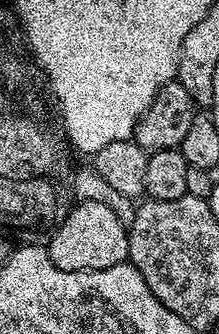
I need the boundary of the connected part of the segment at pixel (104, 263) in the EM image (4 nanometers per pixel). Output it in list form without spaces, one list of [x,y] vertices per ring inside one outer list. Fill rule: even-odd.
[[[97,201],[76,202],[67,212],[65,221],[52,234],[46,244],[47,255],[57,265],[57,269],[66,271],[100,271],[109,269],[118,263],[128,262],[127,228],[117,221],[117,213],[109,205]]]

